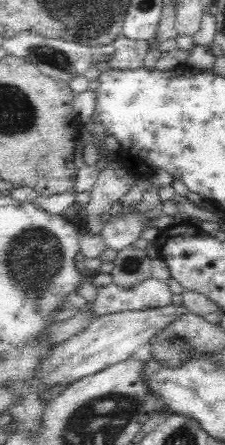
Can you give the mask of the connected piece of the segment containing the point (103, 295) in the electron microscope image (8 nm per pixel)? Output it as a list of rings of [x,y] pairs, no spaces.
[[[148,278],[136,287],[118,287],[114,282],[97,288],[96,299],[87,309],[96,317],[121,311],[146,311],[173,302],[168,281]]]

